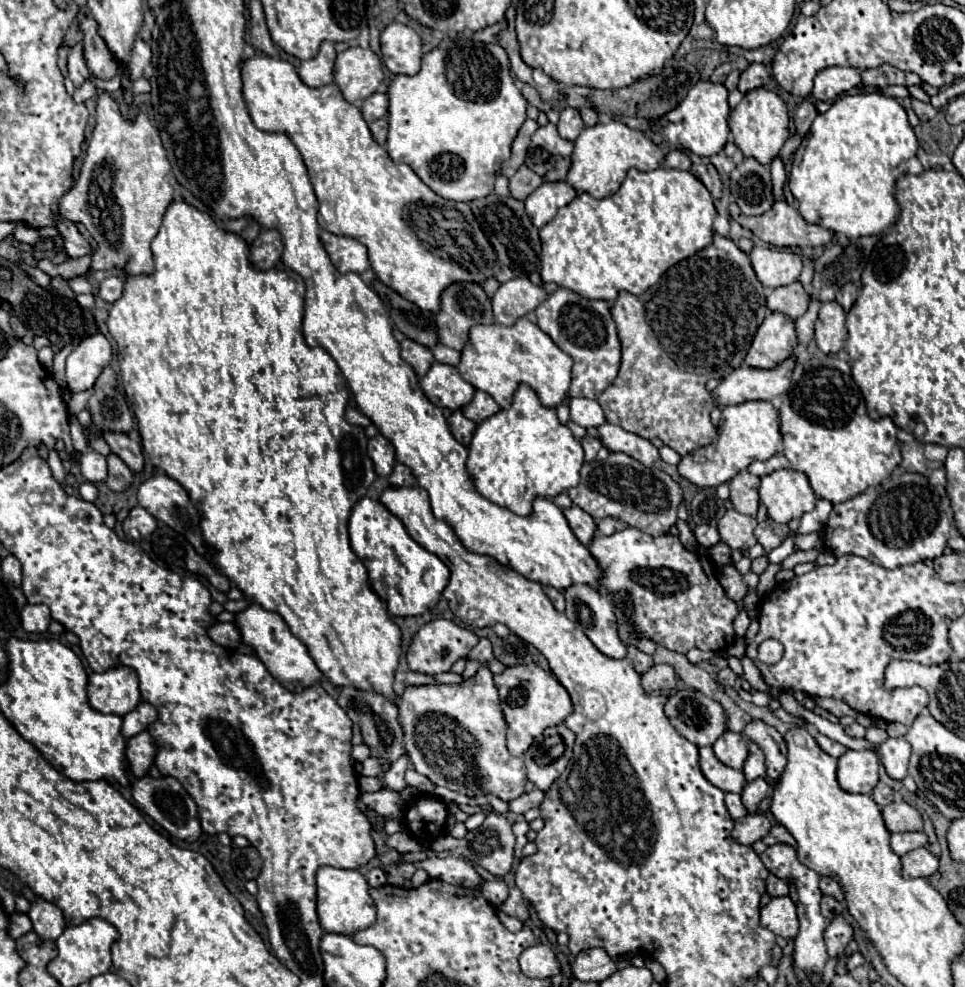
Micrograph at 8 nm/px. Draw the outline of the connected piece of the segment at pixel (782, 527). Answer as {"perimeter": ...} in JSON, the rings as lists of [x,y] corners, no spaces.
{"perimeter":[[[760,504],[756,520],[758,520],[758,526],[756,526],[756,530],[754,530],[756,540],[758,540],[758,544],[762,544],[764,552],[770,554],[774,548],[778,548],[778,546],[784,542],[784,538],[788,536],[790,528],[788,528],[788,524],[778,524],[778,522],[774,522],[774,520],[768,516],[764,504]]]}

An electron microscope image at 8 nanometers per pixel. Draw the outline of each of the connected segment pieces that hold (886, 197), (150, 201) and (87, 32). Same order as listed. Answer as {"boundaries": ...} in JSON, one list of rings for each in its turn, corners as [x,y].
{"boundaries":[[[[858,92],[858,94],[846,94],[842,98],[838,98],[830,108],[828,112],[824,114],[818,114],[816,120],[812,122],[812,128],[810,128],[810,134],[808,134],[808,140],[806,140],[806,146],[804,150],[800,150],[800,158],[792,158],[792,170],[790,170],[790,178],[788,178],[788,186],[790,186],[790,192],[794,194],[794,198],[798,200],[798,210],[800,214],[812,222],[812,224],[820,224],[836,234],[844,234],[846,238],[860,238],[860,236],[874,236],[874,234],[880,234],[882,230],[886,230],[888,226],[892,226],[900,214],[900,208],[896,204],[896,198],[894,198],[894,188],[896,188],[896,180],[898,176],[906,174],[908,168],[906,168],[906,160],[916,156],[918,152],[918,140],[916,140],[916,134],[908,122],[908,116],[906,116],[906,110],[898,104],[896,98],[892,96],[886,96],[886,94],[880,94],[880,92],[870,92],[870,94],[864,94],[864,92]]],[[[100,92],[96,128],[86,148],[80,178],[60,202],[60,214],[66,220],[84,224],[98,242],[92,268],[124,268],[128,274],[150,274],[154,270],[150,244],[168,204],[174,200],[174,188],[168,182],[170,170],[172,166],[160,134],[148,118],[146,104],[138,106],[134,120],[128,120],[112,94]]],[[[84,18],[80,28],[84,32],[84,54],[90,72],[98,78],[110,80],[118,74],[120,62],[110,54],[104,38],[98,34],[98,24],[94,22],[94,18]]]]}

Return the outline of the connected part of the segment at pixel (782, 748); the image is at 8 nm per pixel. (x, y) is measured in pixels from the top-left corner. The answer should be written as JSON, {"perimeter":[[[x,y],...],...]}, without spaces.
{"perimeter":[[[752,720],[746,728],[744,728],[746,736],[752,742],[758,742],[758,746],[764,750],[766,754],[766,776],[770,780],[770,784],[774,786],[774,782],[778,782],[778,778],[782,778],[782,770],[786,768],[786,740],[782,738],[782,734],[760,722],[760,720]]]}

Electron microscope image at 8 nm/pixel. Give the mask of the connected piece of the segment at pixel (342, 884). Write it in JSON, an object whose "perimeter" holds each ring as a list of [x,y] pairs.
{"perimeter":[[[320,866],[316,872],[316,882],[318,882],[318,916],[326,932],[350,936],[352,932],[364,930],[374,924],[376,906],[374,900],[370,898],[368,882],[358,870]]]}

